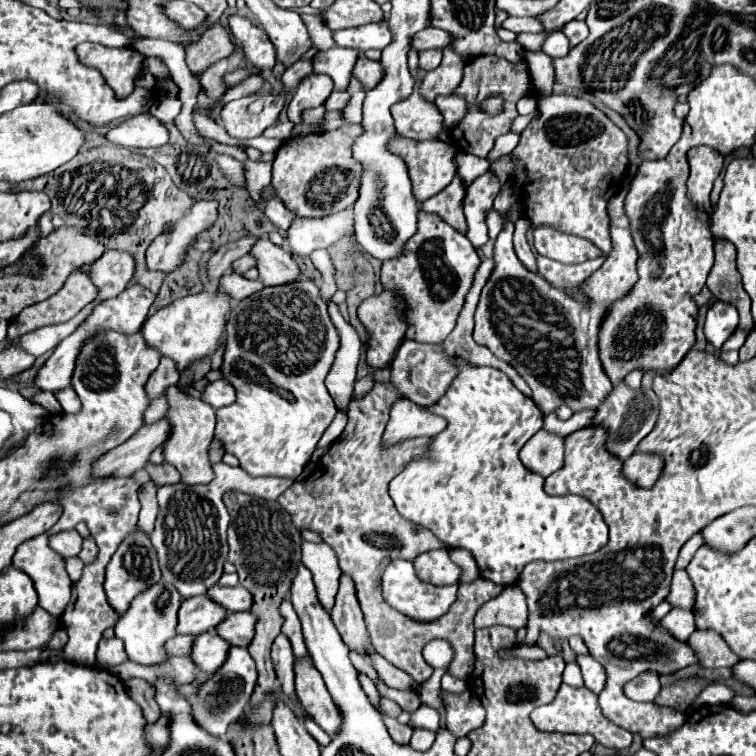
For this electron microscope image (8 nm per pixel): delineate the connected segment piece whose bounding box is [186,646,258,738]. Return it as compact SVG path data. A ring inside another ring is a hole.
M232 646L228 650L228 658L224 664L208 678L206 682L200 682L196 688L196 694L186 698L192 708L192 718L200 730L204 730L210 736L224 738L228 728L244 714L244 710L250 706L250 696L256 686L256 666L254 660L250 658L246 648L236 648Z

